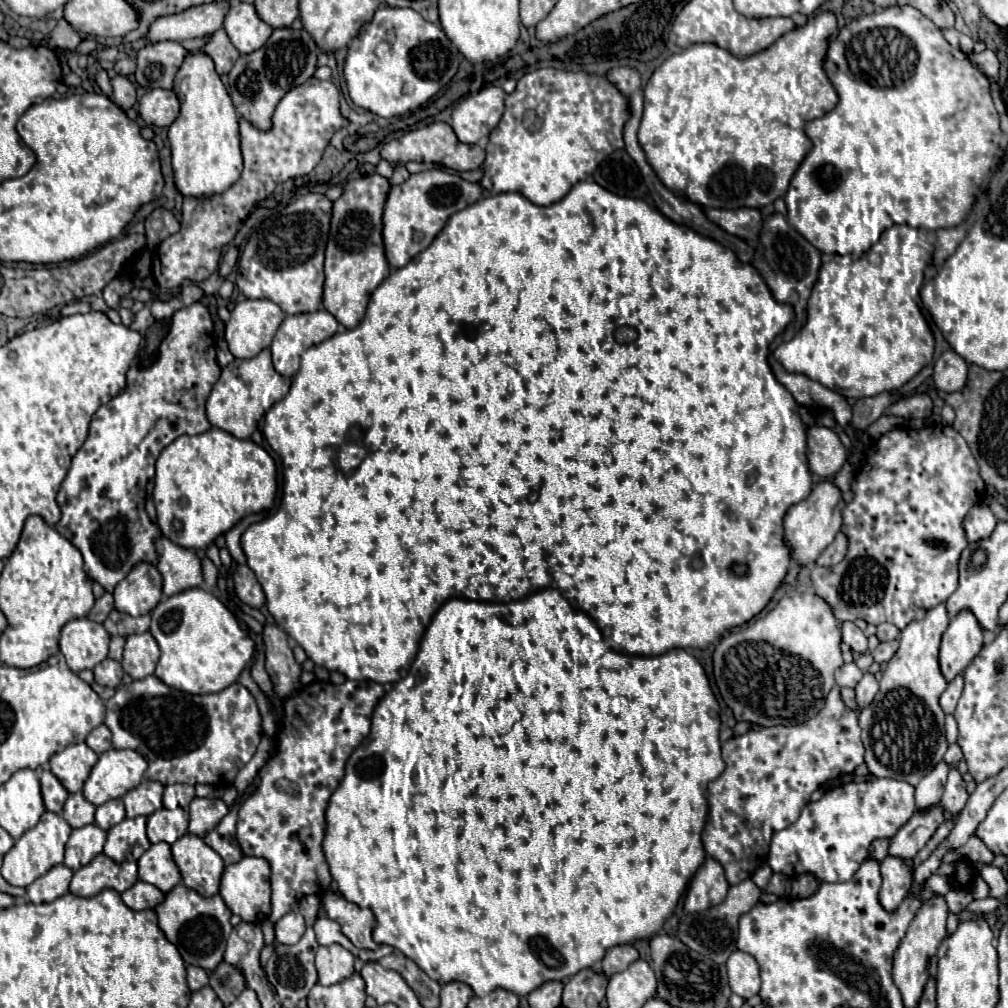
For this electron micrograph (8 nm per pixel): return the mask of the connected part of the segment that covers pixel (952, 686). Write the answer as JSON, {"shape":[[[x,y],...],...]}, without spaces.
{"shape":[[[956,676],[952,682],[948,682],[948,688],[944,690],[944,694],[940,696],[940,706],[944,710],[944,714],[954,714],[956,704],[962,696],[962,676]]]}

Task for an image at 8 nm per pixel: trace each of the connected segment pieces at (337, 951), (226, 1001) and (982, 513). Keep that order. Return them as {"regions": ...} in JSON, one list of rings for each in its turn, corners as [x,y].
{"regions":[[[[340,944],[320,946],[316,954],[316,970],[322,986],[338,984],[354,974],[354,956]]],[[[224,962],[214,972],[210,972],[210,986],[224,1006],[230,1006],[236,996],[246,988],[244,976],[234,966],[228,966]]],[[[976,504],[970,512],[968,518],[964,520],[964,530],[968,542],[980,542],[988,538],[998,524],[998,518],[994,512],[988,508],[988,504]]]]}

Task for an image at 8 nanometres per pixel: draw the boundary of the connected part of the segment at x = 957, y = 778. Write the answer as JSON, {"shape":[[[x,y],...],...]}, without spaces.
{"shape":[[[956,768],[950,770],[948,774],[948,782],[944,788],[944,796],[942,796],[942,806],[946,812],[950,812],[952,816],[960,814],[960,810],[964,808],[968,800],[968,792],[966,792],[966,784],[962,780],[962,776],[958,774]]]}

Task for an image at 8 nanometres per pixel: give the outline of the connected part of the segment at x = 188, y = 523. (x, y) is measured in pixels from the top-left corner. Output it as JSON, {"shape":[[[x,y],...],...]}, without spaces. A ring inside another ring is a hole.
{"shape":[[[212,428],[198,436],[180,436],[166,446],[156,462],[154,504],[162,534],[188,550],[206,550],[218,536],[234,528],[246,514],[258,514],[272,506],[276,494],[276,464],[272,456],[252,440],[238,440],[232,434]]]}

